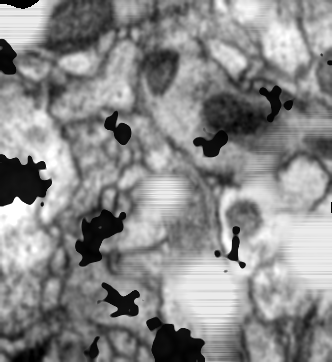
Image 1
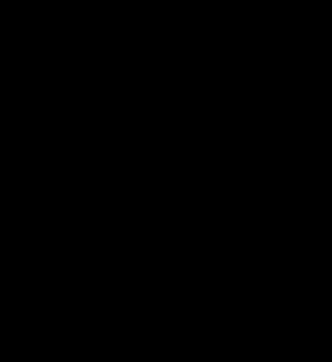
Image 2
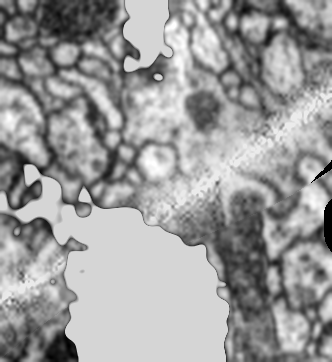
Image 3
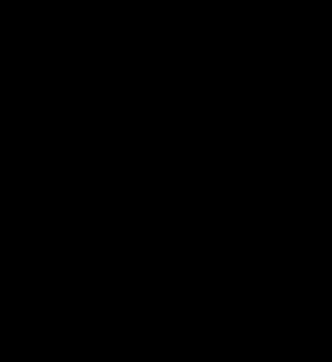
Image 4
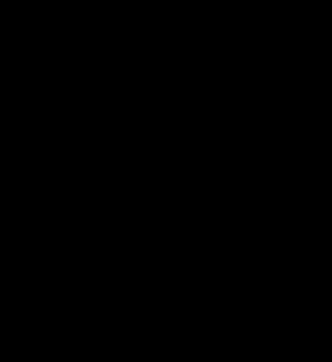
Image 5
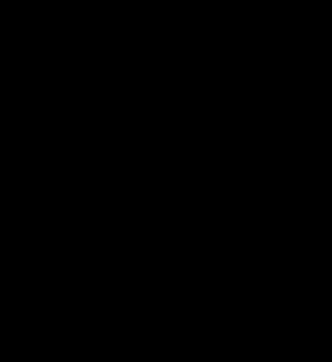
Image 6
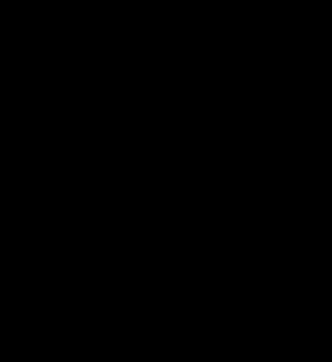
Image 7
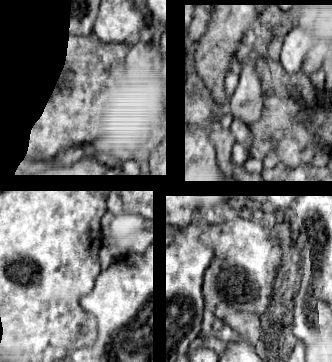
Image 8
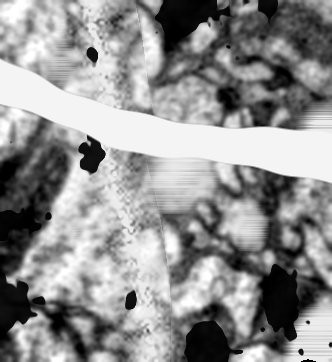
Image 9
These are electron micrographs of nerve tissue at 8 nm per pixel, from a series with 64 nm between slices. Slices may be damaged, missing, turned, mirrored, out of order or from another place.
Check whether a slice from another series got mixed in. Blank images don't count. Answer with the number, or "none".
9

